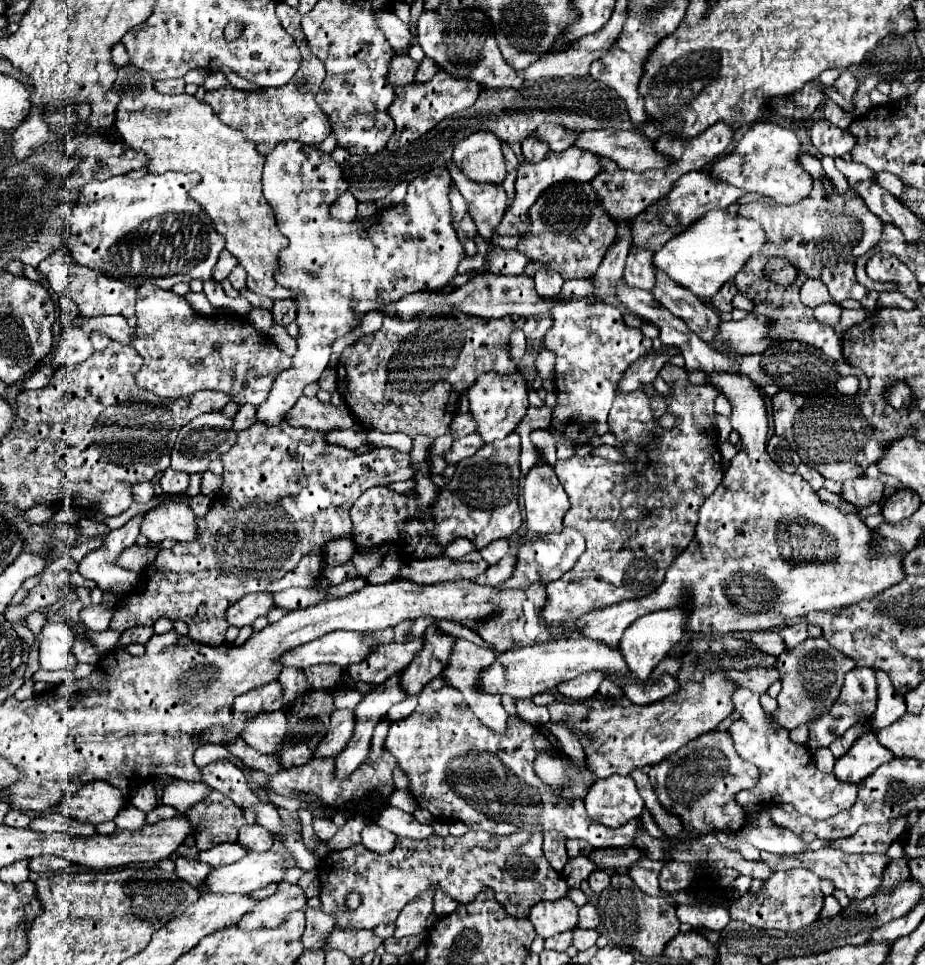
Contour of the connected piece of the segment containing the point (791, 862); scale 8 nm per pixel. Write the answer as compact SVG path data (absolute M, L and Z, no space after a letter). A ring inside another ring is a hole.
M744 844L744 846L740 846L740 854L746 860L762 860L762 862L766 862L774 872L778 872L778 870L792 870L792 868L812 870L820 878L832 880L834 886L838 890L846 892L850 900L862 900L866 896L874 894L882 886L882 876L884 876L884 870L886 870L888 862L890 862L890 858L886 854L844 854L840 850L828 850L828 848L820 848L820 850L804 852L804 854L794 854L794 856L786 856L786 854L760 852L760 850Z

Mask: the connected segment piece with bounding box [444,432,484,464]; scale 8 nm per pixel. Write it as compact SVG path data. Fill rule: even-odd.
M472 432L472 434L464 436L462 440L454 440L450 452L444 458L446 458L448 464L456 464L456 462L460 462L460 460L476 454L476 450L480 450L480 446L484 446L484 440L480 438L480 434Z

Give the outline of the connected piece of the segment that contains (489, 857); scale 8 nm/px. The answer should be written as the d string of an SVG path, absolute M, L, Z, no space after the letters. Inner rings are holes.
M470 830L462 838L456 838L456 836L446 836L446 838L430 836L424 840L398 838L394 850L390 850L388 854L376 854L376 852L368 850L364 844L354 844L346 850L328 852L320 860L318 874L320 874L320 884L322 884L320 910L324 910L332 918L336 918L336 926L340 930L362 930L362 928L372 930L378 924L396 922L400 910L408 902L422 896L422 892L426 892L426 890L442 890L450 898L454 898L458 904L468 904L468 902L474 902L476 894L484 886L490 886L496 892L496 900L506 908L506 912L512 918L528 918L528 908L532 904L536 904L540 900L564 898L570 892L570 886L560 876L560 872L552 870L552 866L548 866L548 860L544 860L540 832L534 832L534 834L516 832L510 836L492 836L488 832L472 832ZM350 892L358 892L362 896L358 908L354 908L354 910L348 908L348 904L346 904L346 896Z

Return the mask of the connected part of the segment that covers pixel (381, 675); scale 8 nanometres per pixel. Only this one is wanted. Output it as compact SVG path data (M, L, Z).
M424 638L406 644L398 644L398 642L382 644L378 646L376 654L370 654L364 662L348 666L348 674L356 682L358 680L372 684L386 682L392 674L398 674L400 670L404 670L404 666L408 666L408 662L412 662L412 658L416 658L420 646L424 646Z

